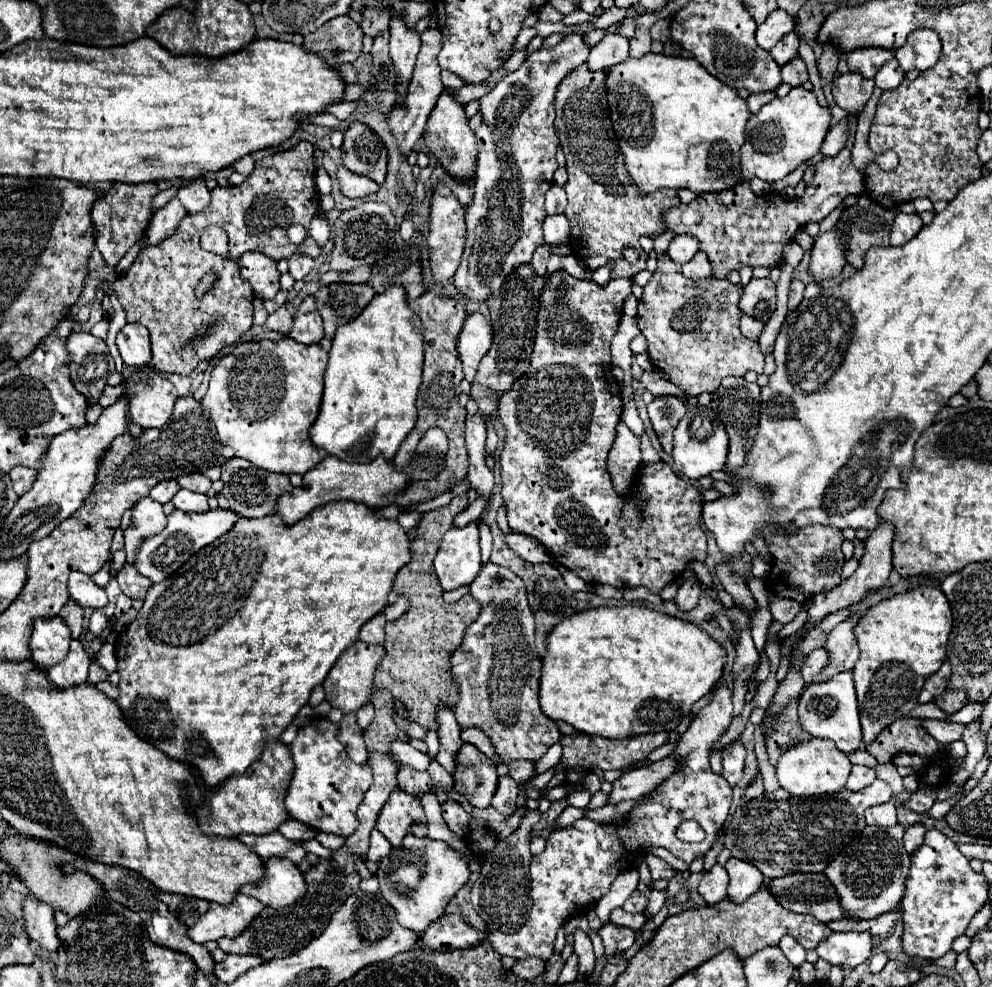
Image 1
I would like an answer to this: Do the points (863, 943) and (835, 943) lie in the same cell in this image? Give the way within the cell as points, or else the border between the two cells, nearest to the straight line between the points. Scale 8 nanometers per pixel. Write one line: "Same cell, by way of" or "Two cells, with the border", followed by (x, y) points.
Same cell, by way of (849, 943)

